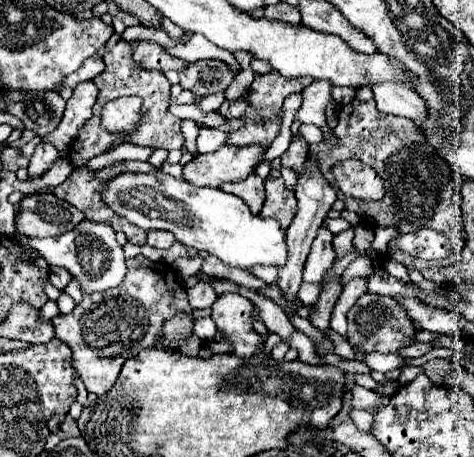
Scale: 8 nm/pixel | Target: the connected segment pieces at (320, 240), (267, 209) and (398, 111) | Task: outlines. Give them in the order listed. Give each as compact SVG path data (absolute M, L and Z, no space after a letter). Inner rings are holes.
M320 227L316 241L312 243L310 255L304 263L304 281L306 283L320 283L324 273L332 267L336 253L332 249L332 233L326 227Z
M280 177L264 179L266 185L266 201L260 211L262 219L276 219L280 227L286 231L296 215L296 197L292 191L284 187Z
M396 81L374 83L372 91L376 107L384 113L408 117L416 123L420 123L426 117L426 105L422 97L414 89L406 89L402 83Z

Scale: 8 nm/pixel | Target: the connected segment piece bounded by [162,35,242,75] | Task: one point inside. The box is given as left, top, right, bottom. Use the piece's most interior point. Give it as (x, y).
(197, 48)

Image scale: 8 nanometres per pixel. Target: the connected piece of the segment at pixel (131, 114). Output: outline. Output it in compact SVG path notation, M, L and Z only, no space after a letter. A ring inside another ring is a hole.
M122 97L104 105L102 125L108 131L132 131L140 123L140 107L142 99L138 97Z

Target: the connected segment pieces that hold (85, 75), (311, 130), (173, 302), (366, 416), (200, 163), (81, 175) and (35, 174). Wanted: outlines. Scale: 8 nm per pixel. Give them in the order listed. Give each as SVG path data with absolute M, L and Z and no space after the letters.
M94 54L82 63L82 66L76 73L68 75L68 77L62 81L62 85L76 87L76 85L82 83L82 81L92 81L97 75L104 73L104 69L106 69L104 57L102 55Z
M302 125L302 127L300 127L300 135L308 141L308 145L312 145L312 143L320 143L320 141L324 139L322 129L316 127L316 125Z
M138 257L136 261L128 259L128 273L116 289L84 297L70 315L54 317L52 325L56 337L70 345L72 365L86 389L104 395L118 379L126 359L136 357L142 349L154 347L164 321L180 311L192 313L192 307L188 305L186 291L178 285L174 271L162 265L146 267L144 257Z
M352 409L350 411L350 419L360 427L360 429L364 429L364 431L370 431L370 425L372 425L372 413L368 413L368 411L360 411L360 409Z
M222 145L212 153L194 155L194 159L184 165L182 175L188 183L198 187L220 187L226 181L242 181L254 173L254 167L262 161L264 153L266 151L258 145Z
M80 167L70 173L70 177L60 183L58 187L52 189L52 193L74 205L78 211L86 215L88 221L100 221L100 223L110 223L114 231L124 231L128 241L134 245L144 245L146 243L146 231L132 225L130 221L124 221L124 217L112 213L102 201L100 201L100 187L104 181L94 177L94 171Z
M40 143L34 149L34 155L32 155L30 165L28 165L28 181L42 177L60 159L68 159L68 155L60 153L56 147L52 147L48 143Z

